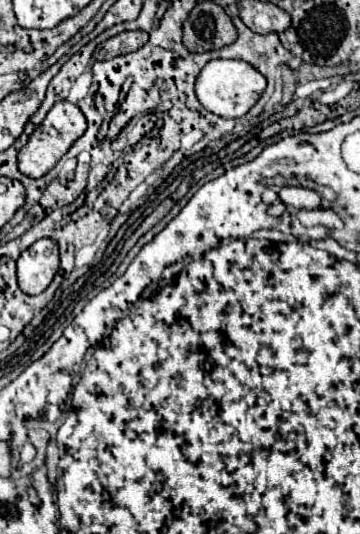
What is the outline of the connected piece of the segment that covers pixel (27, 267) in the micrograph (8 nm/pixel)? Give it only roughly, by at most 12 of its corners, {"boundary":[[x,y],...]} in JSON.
{"boundary":[[38,239],[18,259],[18,287],[42,293],[58,271],[58,245]]}

